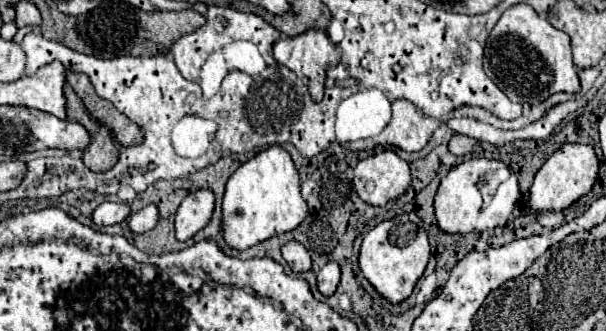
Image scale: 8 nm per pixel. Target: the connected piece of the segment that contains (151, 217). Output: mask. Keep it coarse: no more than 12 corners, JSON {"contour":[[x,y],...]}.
{"contour":[[156,205],[130,215],[130,229],[146,233],[158,223]]}

